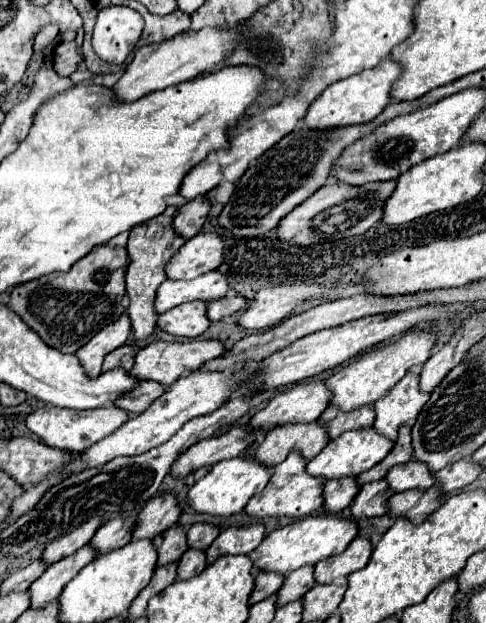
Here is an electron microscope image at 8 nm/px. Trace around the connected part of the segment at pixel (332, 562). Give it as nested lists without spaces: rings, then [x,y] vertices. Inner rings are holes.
[[[357,536],[343,554],[325,558],[315,564],[315,578],[319,584],[331,584],[337,578],[347,578],[351,572],[365,568],[373,552],[373,544],[367,536]]]

